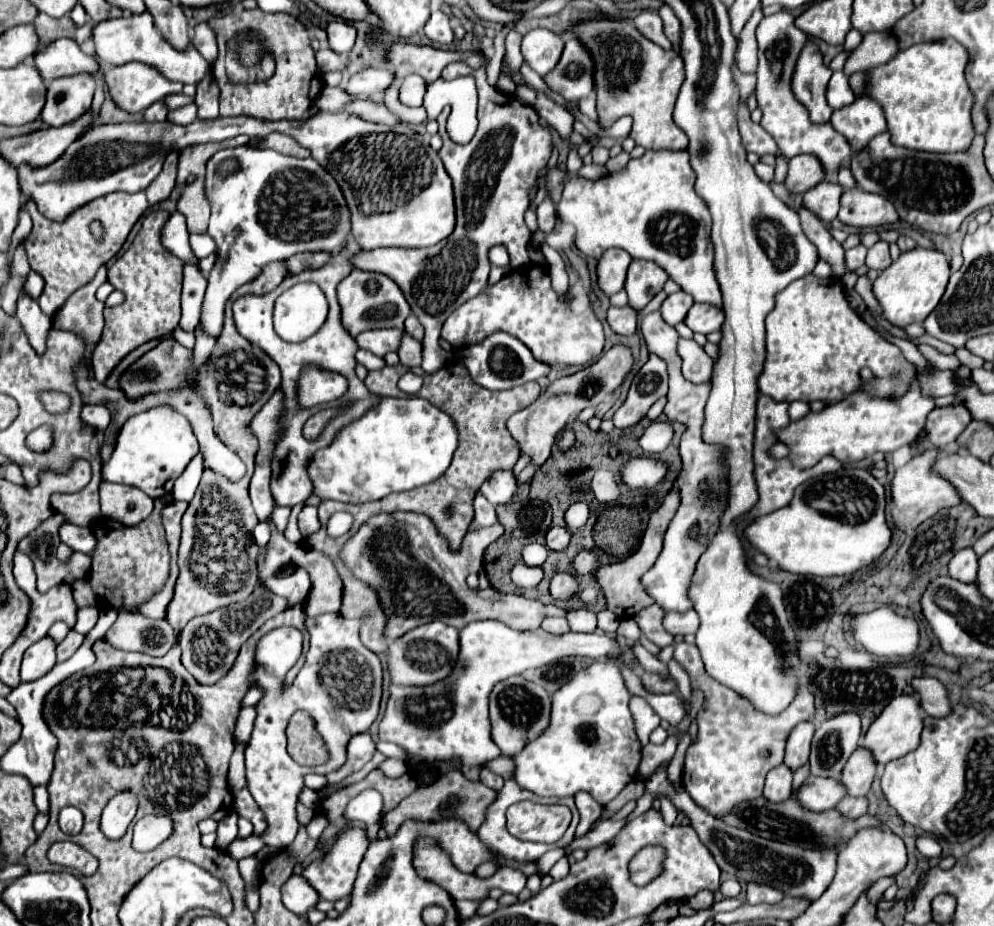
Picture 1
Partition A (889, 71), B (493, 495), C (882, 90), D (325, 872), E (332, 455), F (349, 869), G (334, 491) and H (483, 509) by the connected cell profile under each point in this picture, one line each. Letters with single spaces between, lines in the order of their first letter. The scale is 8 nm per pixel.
A C
B
D F
E G
H

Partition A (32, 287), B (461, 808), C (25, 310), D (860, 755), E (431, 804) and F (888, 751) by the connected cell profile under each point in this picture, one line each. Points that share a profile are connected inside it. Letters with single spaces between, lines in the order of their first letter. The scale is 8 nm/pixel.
A
B E
C
D
F

